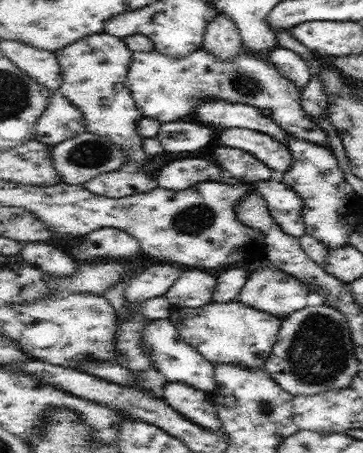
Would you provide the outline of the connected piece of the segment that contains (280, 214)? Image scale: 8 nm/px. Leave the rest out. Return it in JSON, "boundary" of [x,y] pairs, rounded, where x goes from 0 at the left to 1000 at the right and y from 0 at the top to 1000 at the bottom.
{"boundary":[[[766,386],[702,413],[738,442],[749,477],[782,503],[782,510],[821,525],[846,517],[846,488],[837,486],[843,444],[815,417],[785,404],[780,391]]]}

